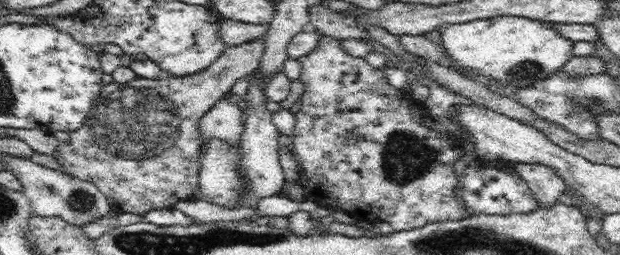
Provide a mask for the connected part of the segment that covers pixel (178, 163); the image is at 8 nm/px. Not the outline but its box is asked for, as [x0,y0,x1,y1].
[54,38,264,216]

